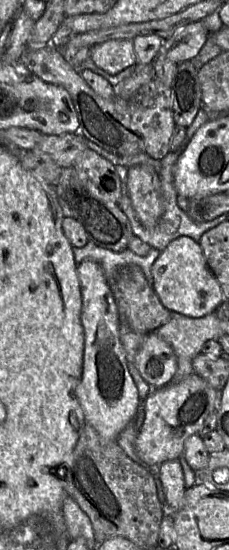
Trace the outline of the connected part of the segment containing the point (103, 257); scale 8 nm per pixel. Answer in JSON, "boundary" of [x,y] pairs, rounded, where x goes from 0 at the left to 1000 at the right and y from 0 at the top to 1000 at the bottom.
{"boundary":[[[384,438],[362,449],[323,449],[319,460],[336,480],[371,473],[424,476],[454,491],[476,518],[480,511],[507,504],[515,489],[537,484],[581,480],[616,487],[646,515],[668,522],[664,484],[703,456],[659,451],[642,464],[607,465],[563,453],[533,458],[502,458]]]}

